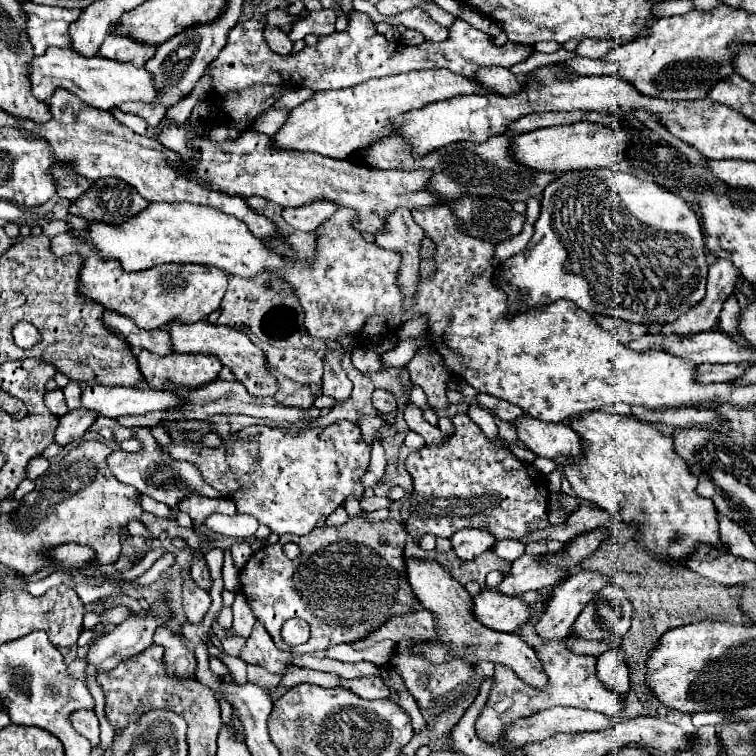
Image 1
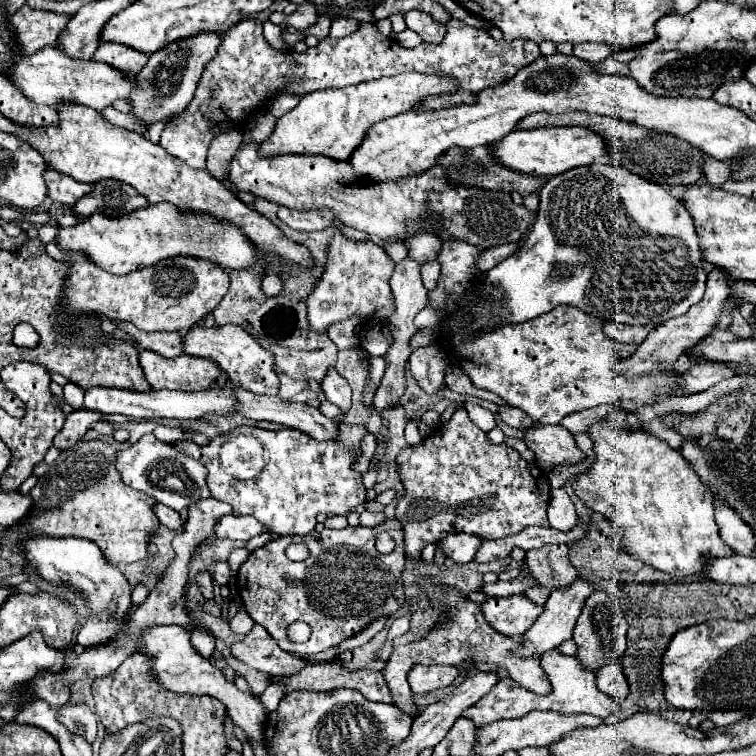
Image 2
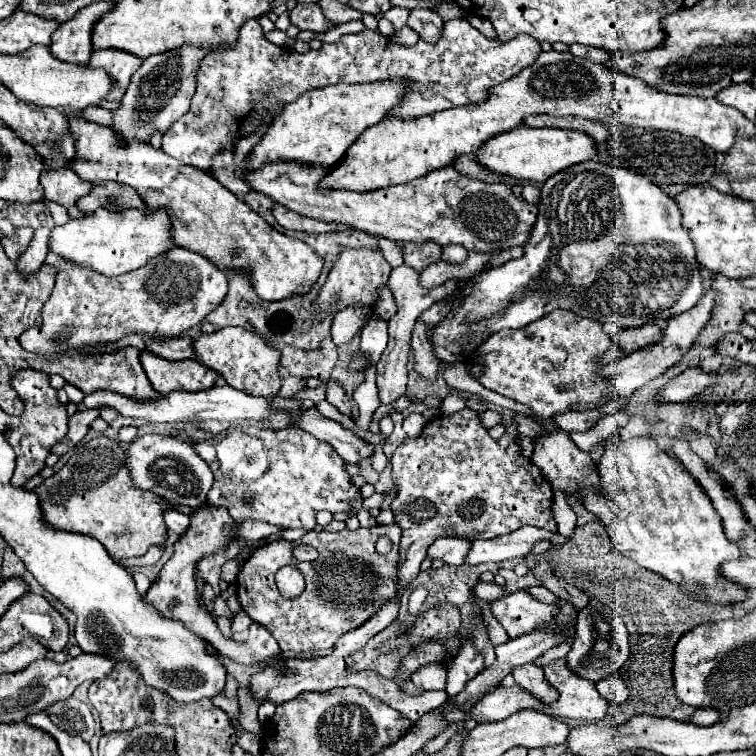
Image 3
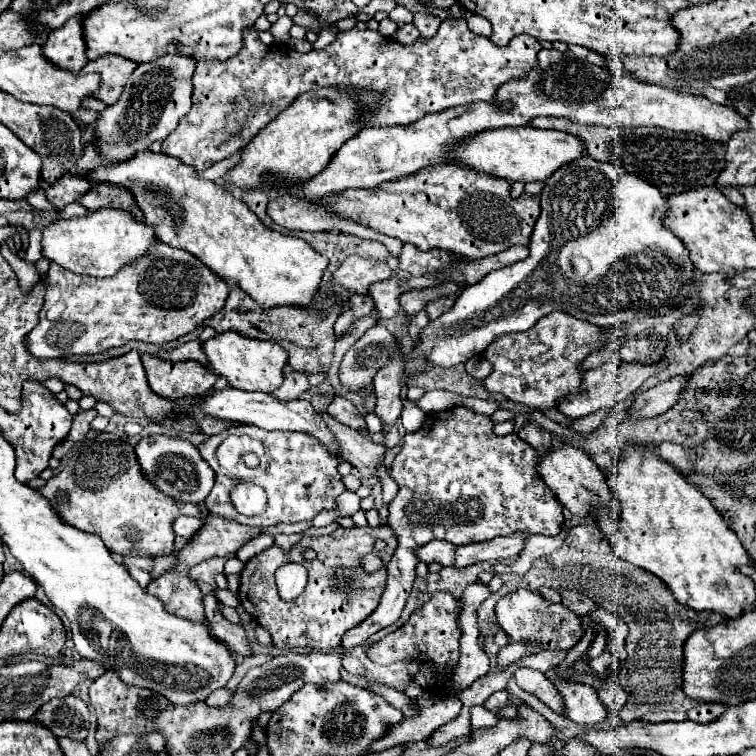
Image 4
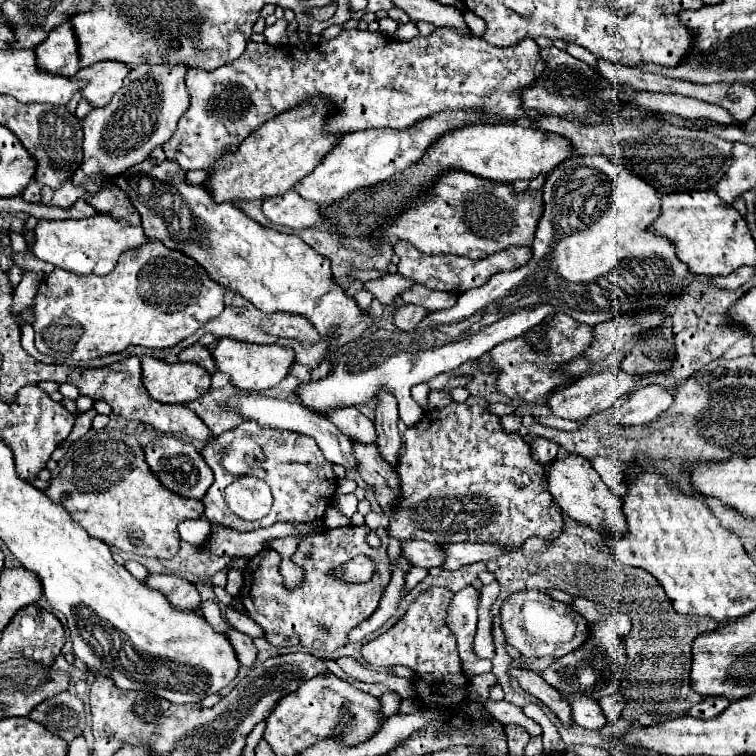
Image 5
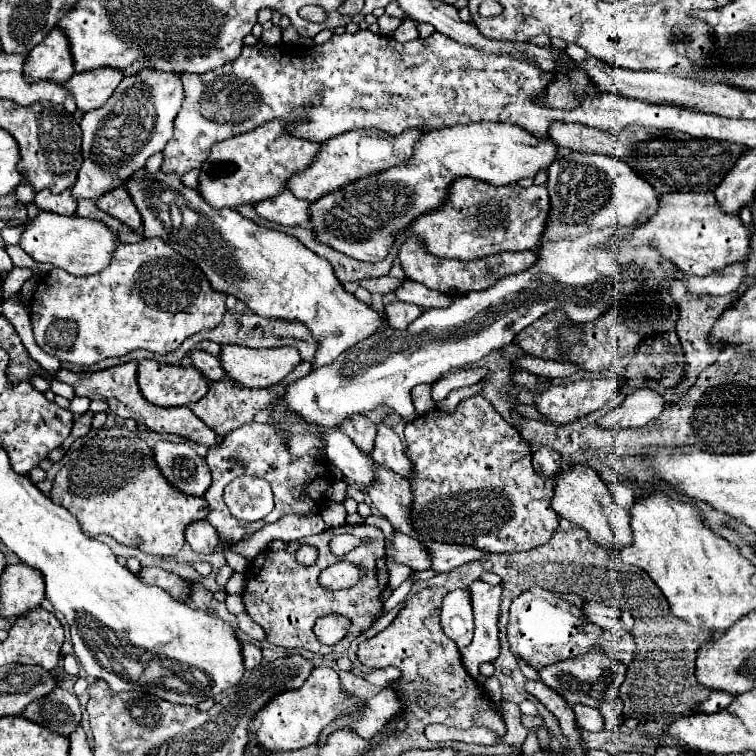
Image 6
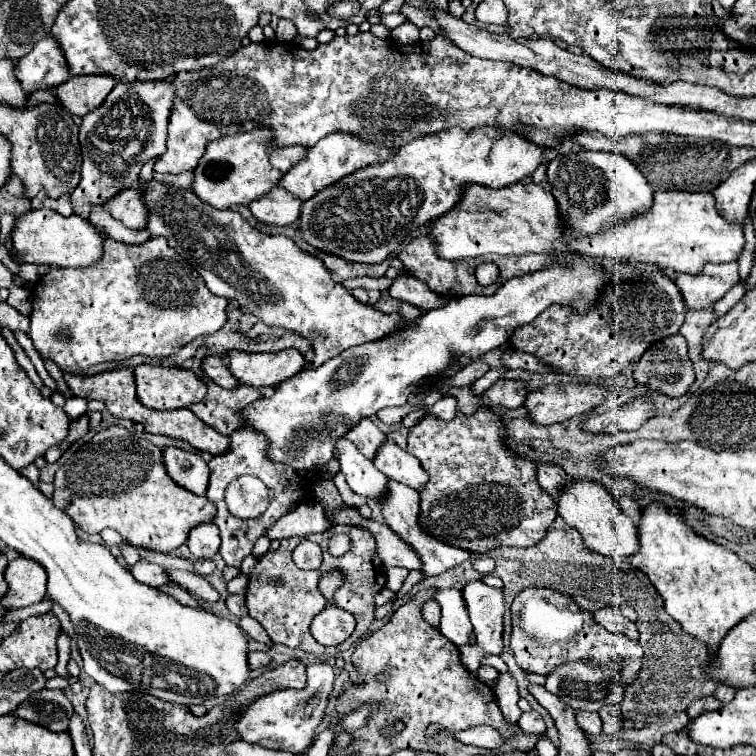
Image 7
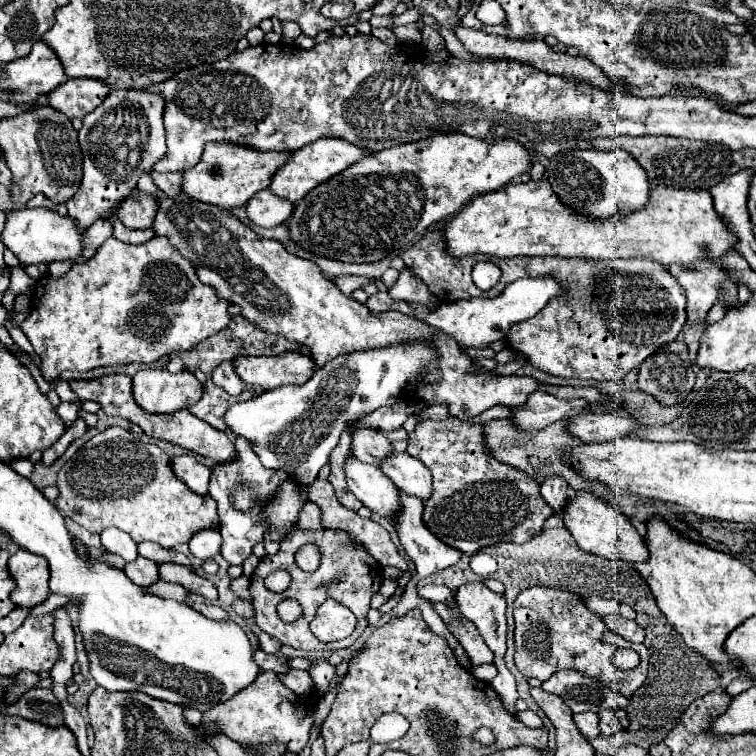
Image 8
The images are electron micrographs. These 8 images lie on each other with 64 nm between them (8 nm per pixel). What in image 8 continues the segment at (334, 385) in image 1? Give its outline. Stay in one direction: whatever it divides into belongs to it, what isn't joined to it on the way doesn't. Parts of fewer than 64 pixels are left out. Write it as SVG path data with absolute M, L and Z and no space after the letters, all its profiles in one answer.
M358 428L352 432L352 452L372 466L380 466L380 460L394 452L390 442L382 432L372 432L372 428Z

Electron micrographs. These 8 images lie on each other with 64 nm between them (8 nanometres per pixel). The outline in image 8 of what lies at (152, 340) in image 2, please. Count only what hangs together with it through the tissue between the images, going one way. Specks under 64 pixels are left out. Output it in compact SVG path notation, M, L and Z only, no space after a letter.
M224 362L224 364L218 364L212 372L212 382L216 382L222 390L226 390L228 394L236 396L244 390L244 382L236 376L234 372L234 364L232 362Z

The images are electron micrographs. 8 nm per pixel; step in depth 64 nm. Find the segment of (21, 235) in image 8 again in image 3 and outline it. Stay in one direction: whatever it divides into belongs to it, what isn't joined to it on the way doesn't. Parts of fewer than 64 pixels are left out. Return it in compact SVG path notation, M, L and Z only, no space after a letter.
M98 208L80 220L70 220L66 226L54 226L50 234L50 248L56 254L92 268L104 276L120 276L124 272L142 268L148 264L148 260L162 256L176 246L178 244L174 244L172 222L166 208L124 212L108 212Z

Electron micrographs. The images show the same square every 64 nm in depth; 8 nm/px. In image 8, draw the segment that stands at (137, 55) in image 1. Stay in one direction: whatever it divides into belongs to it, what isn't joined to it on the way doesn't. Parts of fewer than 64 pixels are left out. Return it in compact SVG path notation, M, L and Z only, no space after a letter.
M68 80L50 92L50 106L68 118L84 118L104 102L112 88L100 80Z

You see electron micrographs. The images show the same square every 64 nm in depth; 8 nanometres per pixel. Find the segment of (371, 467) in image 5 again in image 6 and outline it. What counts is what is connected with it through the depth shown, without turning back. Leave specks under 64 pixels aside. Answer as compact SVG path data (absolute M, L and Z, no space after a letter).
M374 460L372 464L378 474L376 484L372 484L372 488L368 490L374 506L380 510L384 518L392 522L392 526L398 532L418 538L410 526L410 506L412 506L410 482L404 480L402 476L396 476L396 472L388 472L388 468L380 468L380 464L376 464Z

